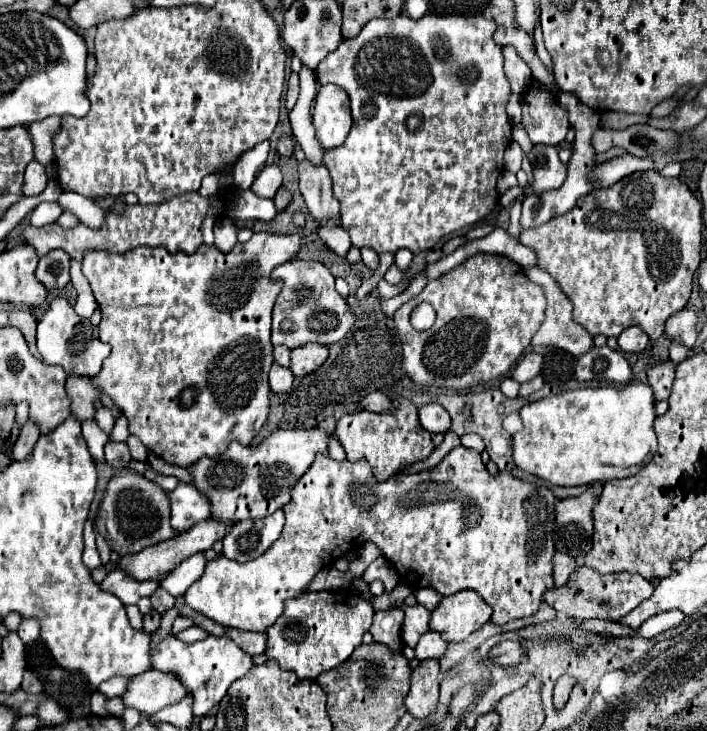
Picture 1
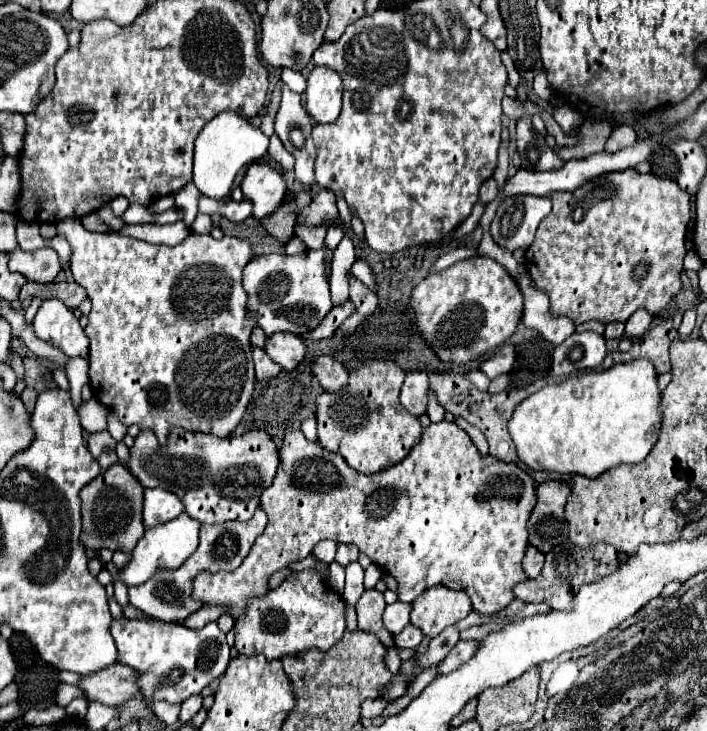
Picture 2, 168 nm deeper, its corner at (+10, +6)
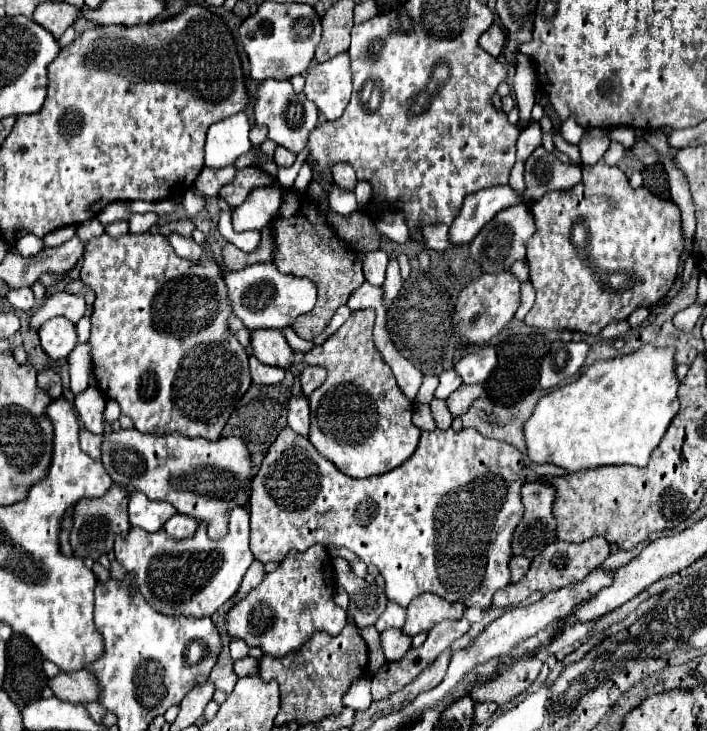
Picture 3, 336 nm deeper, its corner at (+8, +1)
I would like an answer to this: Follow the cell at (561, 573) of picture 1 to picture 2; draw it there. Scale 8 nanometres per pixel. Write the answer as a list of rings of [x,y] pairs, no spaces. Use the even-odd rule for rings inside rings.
[[[529,547],[529,549],[527,549],[527,553],[525,553],[523,563],[525,563],[525,565],[523,565],[525,575],[527,575],[529,579],[533,579],[533,577],[537,577],[537,575],[541,573],[541,569],[543,569],[543,563],[545,563],[545,553],[541,553],[541,551],[537,551],[537,549]]]

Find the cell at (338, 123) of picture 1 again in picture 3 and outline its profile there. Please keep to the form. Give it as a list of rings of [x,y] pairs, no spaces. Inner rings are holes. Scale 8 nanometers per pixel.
[[[343,52],[323,64],[313,64],[305,82],[305,94],[309,100],[313,100],[319,110],[325,114],[327,120],[337,120],[345,106],[349,104],[351,98],[351,90],[353,90],[353,82],[351,82],[351,62],[349,62],[349,54]]]

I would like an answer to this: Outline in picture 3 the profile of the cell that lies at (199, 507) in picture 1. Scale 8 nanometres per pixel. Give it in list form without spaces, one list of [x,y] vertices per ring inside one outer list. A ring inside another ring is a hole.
[[[131,492],[129,496],[129,522],[131,526],[139,526],[145,532],[157,532],[163,528],[167,518],[171,518],[177,510],[167,502],[151,502],[145,494]]]

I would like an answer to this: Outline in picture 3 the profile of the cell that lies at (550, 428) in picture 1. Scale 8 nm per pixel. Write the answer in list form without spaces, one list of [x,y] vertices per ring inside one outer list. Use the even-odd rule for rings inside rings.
[[[645,344],[637,352],[631,352],[627,356],[593,362],[575,382],[569,382],[543,396],[533,410],[533,416],[525,424],[529,458],[535,464],[549,462],[565,468],[567,472],[589,470],[609,464],[647,466],[651,452],[661,442],[663,434],[667,432],[671,420],[679,410],[677,398],[679,380],[675,376],[673,356],[675,356],[673,346],[655,348]]]

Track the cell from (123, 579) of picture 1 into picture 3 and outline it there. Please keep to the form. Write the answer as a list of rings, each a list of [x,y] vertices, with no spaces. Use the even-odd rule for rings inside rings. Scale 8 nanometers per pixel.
[[[175,514],[165,522],[165,532],[173,538],[189,538],[191,534],[195,534],[199,522],[195,522],[195,518],[187,518],[185,514]]]

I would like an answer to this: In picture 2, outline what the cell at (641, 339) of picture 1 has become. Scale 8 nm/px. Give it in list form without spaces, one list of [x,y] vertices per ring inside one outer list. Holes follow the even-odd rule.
[[[645,309],[635,311],[635,313],[629,317],[629,321],[625,323],[625,337],[631,337],[631,339],[641,337],[641,335],[649,329],[651,321],[653,321],[653,317],[651,317]]]

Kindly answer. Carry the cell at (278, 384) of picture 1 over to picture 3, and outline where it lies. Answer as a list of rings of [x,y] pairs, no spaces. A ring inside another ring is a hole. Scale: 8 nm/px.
[[[249,356],[249,366],[251,366],[253,384],[279,384],[283,380],[283,376],[285,376],[283,368],[265,366],[259,360],[255,360],[253,356]]]

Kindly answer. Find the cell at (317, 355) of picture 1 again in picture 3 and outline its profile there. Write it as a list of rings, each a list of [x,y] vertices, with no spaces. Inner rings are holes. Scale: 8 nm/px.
[[[253,330],[251,354],[255,354],[255,358],[263,364],[279,368],[287,368],[293,362],[293,350],[279,330]]]

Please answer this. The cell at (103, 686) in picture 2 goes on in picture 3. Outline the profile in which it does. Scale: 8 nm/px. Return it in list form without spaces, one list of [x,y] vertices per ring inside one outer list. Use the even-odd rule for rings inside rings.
[[[77,670],[75,674],[59,672],[47,684],[53,690],[55,698],[61,698],[67,702],[87,704],[87,702],[97,702],[97,698],[99,698],[97,680],[87,670]]]

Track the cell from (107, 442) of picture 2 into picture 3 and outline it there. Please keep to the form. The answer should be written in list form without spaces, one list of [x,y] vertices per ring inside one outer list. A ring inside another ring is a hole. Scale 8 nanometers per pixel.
[[[83,428],[79,432],[79,446],[91,458],[101,458],[101,436],[97,436],[97,434]]]

